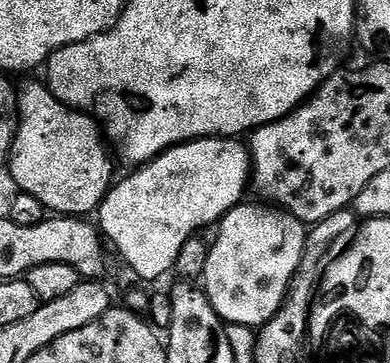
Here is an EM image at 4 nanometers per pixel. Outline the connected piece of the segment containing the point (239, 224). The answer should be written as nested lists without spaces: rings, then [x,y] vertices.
[[[244,201],[223,216],[217,224],[219,236],[210,244],[205,261],[205,273],[201,286],[207,292],[213,309],[224,324],[258,329],[279,312],[287,296],[291,278],[301,265],[303,250],[307,244],[308,228],[297,217],[274,205],[260,205]]]

